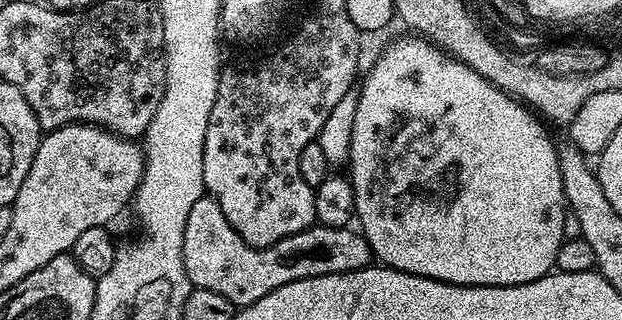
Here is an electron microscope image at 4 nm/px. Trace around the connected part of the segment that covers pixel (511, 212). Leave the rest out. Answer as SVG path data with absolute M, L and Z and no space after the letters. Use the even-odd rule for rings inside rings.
M408 36L394 42L374 62L357 87L356 121L352 123L352 144L348 159L348 177L354 193L354 212L360 233L370 245L371 255L381 265L403 270L421 278L447 282L453 286L515 286L543 278L555 269L556 252L567 237L568 207L562 173L558 167L556 142L546 135L539 115L517 98L494 86L466 63L451 57L421 36Z

